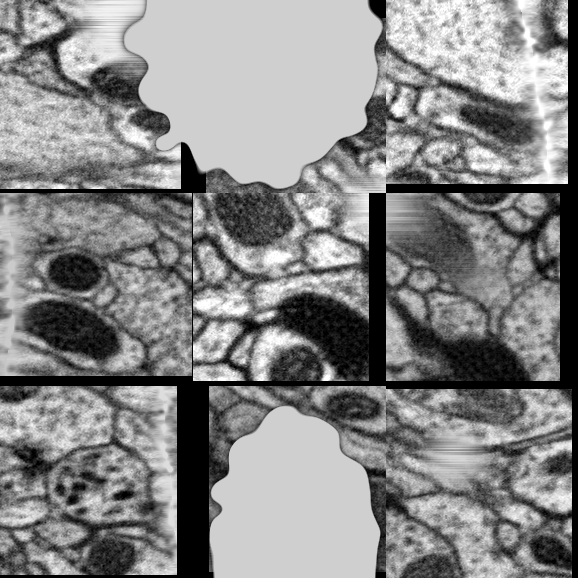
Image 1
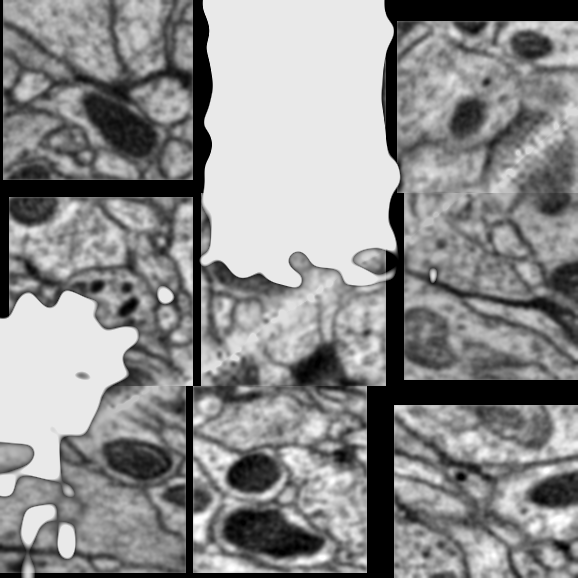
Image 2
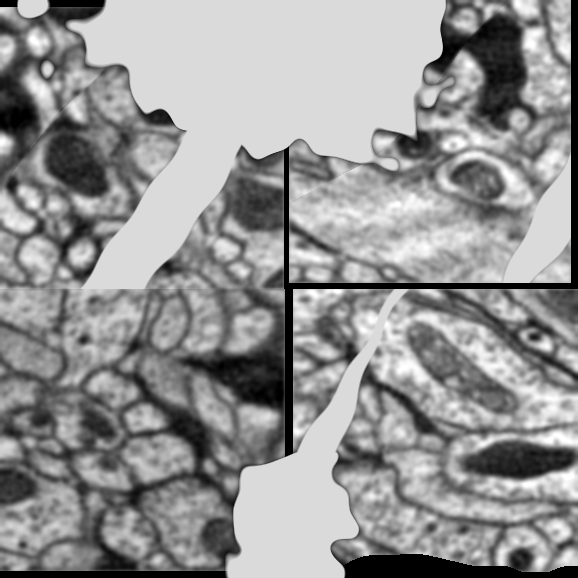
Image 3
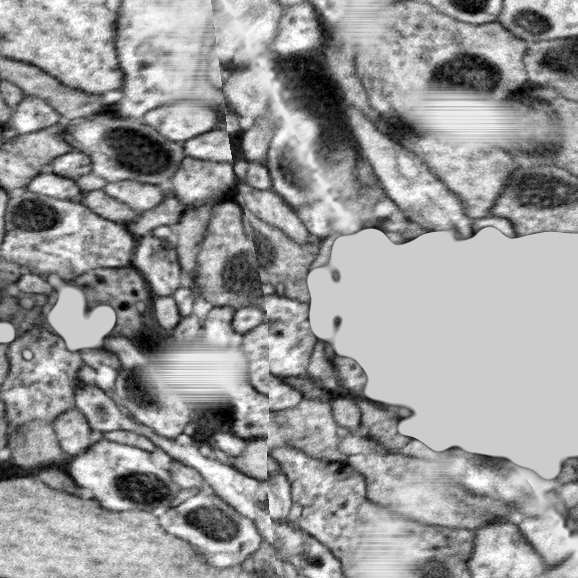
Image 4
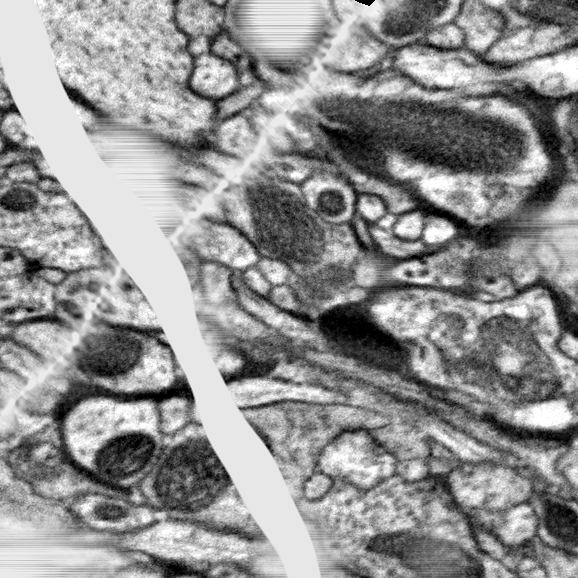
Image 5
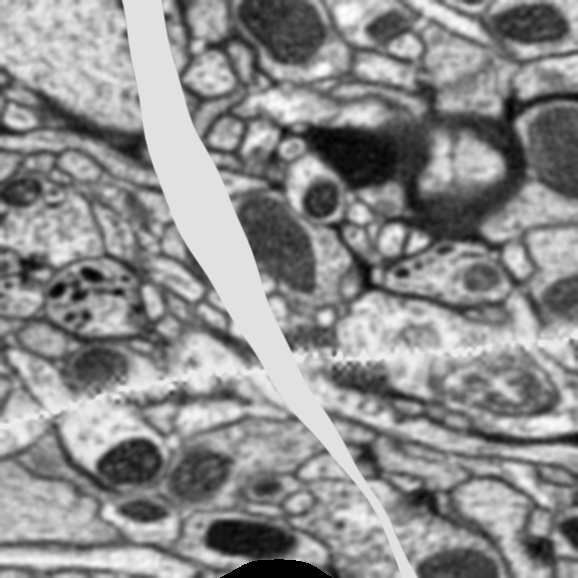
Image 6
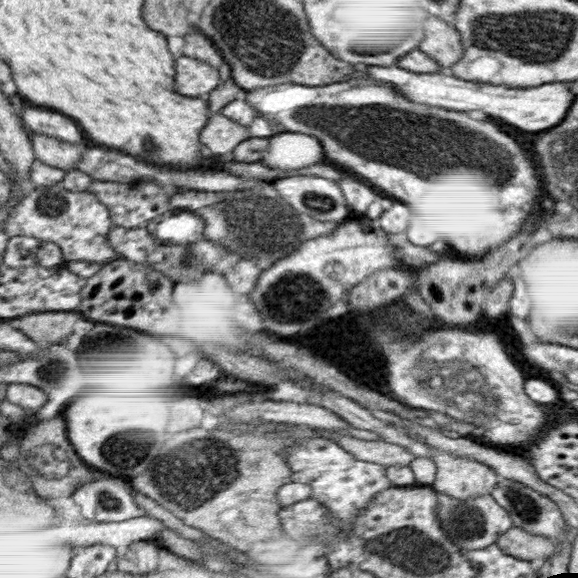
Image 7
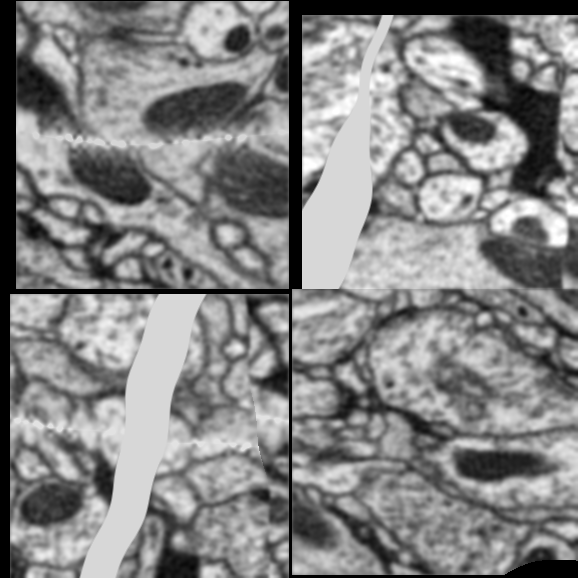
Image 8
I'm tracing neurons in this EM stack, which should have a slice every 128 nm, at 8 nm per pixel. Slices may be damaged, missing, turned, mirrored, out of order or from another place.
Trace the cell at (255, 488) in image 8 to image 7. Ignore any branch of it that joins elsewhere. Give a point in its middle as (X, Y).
(225, 135)

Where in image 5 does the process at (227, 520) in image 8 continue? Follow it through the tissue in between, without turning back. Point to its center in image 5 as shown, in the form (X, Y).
(281, 222)

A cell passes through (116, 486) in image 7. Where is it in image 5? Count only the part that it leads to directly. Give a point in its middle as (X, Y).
(101, 514)

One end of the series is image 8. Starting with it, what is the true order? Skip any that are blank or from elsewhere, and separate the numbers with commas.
8, 3, 4, 2, 1, 6, 5, 7

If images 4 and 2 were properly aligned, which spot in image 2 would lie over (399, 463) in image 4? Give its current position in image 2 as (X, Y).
(420, 482)

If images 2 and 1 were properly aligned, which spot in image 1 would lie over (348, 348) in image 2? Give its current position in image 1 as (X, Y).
(521, 352)

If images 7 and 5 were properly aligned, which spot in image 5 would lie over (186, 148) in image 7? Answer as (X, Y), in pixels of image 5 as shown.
(214, 145)

